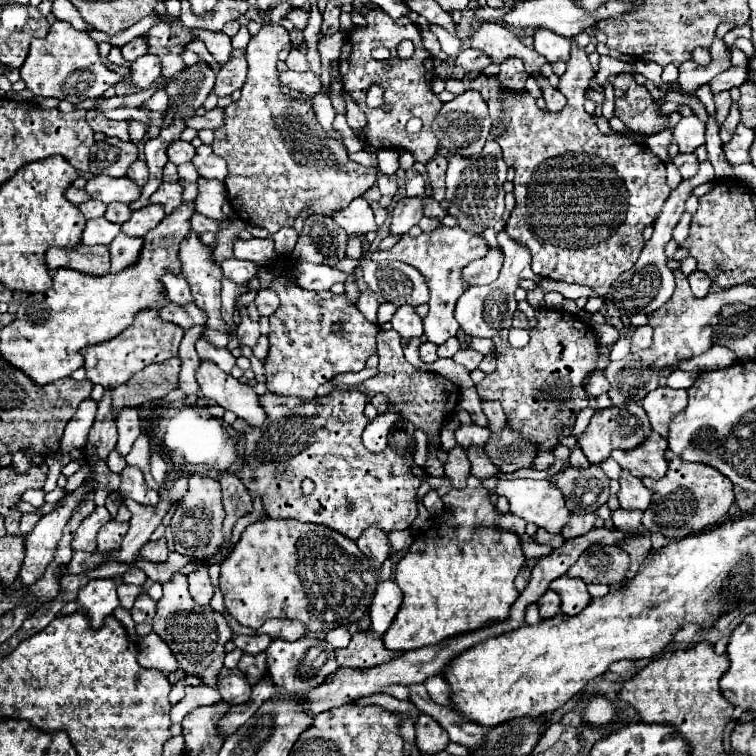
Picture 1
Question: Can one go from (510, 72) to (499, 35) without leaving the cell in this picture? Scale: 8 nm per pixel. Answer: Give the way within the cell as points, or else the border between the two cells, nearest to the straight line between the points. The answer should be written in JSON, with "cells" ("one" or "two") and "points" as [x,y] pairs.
{"cells":"two","points":[[500,65],[507,58],[517,57],[523,60],[524,65],[526,67],[526,71],[530,75]]}

